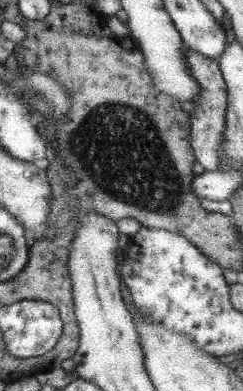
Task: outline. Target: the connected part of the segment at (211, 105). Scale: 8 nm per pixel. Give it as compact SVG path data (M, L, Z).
M182 43L180 47L183 59L189 75L196 81L199 91L193 100L191 111L189 112L188 123L188 143L194 160L202 166L204 171L218 170L223 164L218 147L222 145L225 131L225 114L227 105L227 92L217 61L206 58L199 52L192 50Z

